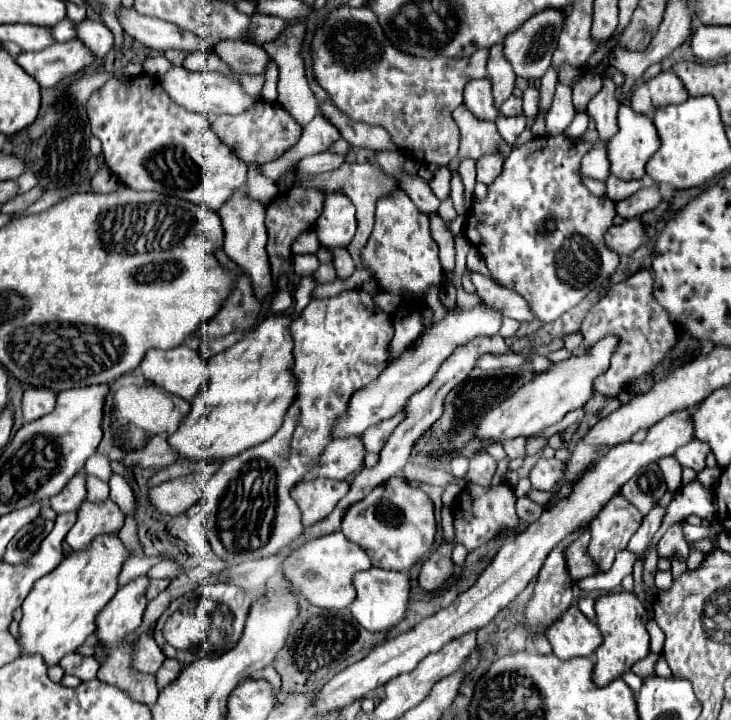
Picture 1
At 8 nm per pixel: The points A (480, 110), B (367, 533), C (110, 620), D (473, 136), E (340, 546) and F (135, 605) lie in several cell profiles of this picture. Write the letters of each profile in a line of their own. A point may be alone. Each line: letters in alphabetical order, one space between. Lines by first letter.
A
B
C F
D
E

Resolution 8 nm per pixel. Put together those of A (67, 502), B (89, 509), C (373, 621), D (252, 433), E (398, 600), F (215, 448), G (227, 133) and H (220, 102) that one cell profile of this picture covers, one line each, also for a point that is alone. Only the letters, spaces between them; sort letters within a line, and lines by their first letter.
A
B
C E
D F
G
H

